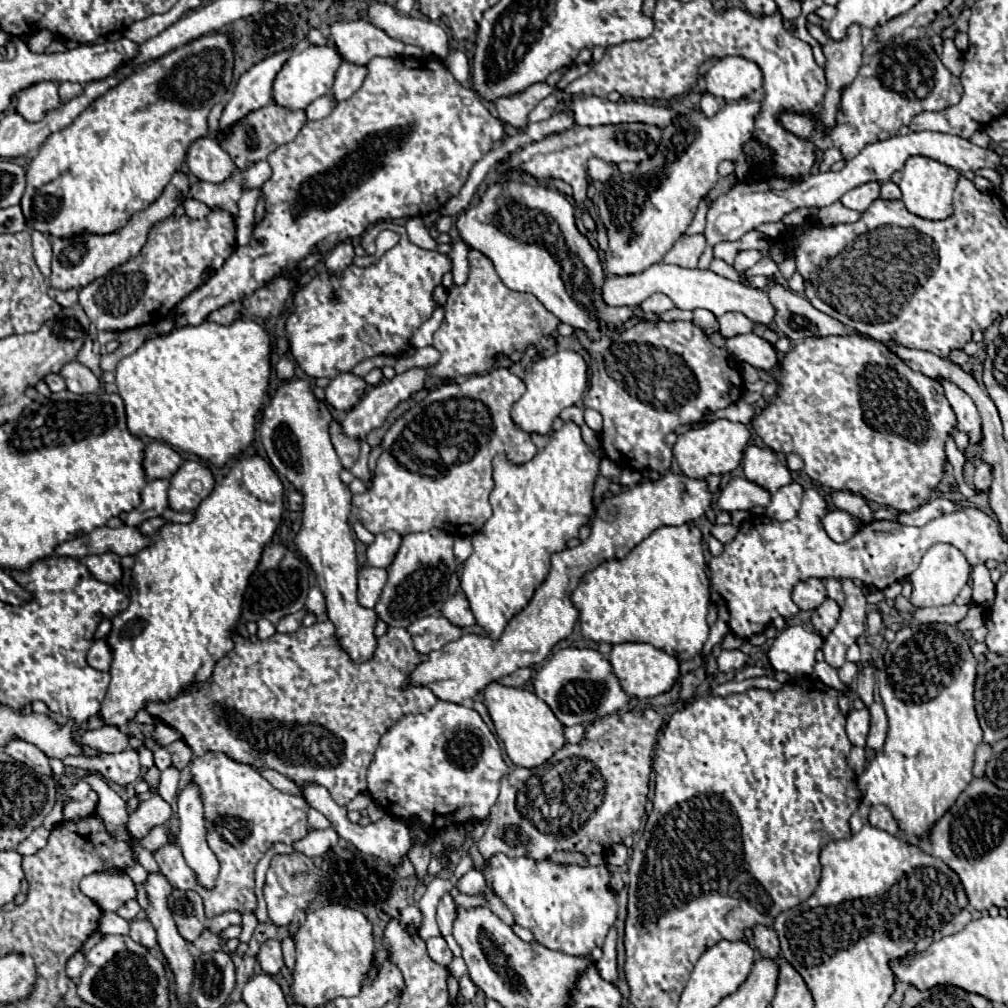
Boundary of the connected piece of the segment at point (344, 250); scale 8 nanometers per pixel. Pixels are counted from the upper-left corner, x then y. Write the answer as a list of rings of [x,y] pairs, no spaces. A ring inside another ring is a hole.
[[[341,243],[337,245],[331,255],[327,255],[325,259],[325,267],[329,271],[329,275],[341,275],[351,263],[353,263],[353,245],[351,243]]]

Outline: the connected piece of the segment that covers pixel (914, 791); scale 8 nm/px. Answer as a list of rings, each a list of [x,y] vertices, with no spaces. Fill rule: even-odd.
[[[937,623],[937,625],[909,625],[909,627],[899,629],[895,641],[889,643],[889,649],[885,653],[887,677],[883,677],[879,681],[879,693],[881,693],[881,699],[883,699],[883,705],[885,705],[885,711],[887,711],[887,717],[889,717],[887,741],[885,741],[883,749],[875,755],[875,759],[867,765],[867,769],[857,777],[857,785],[859,785],[859,791],[863,795],[865,805],[885,805],[885,807],[889,807],[895,821],[899,823],[899,829],[903,831],[903,839],[913,843],[913,845],[919,845],[923,849],[927,849],[931,845],[929,835],[931,835],[931,829],[935,827],[935,823],[955,805],[961,791],[973,779],[971,769],[973,769],[973,761],[975,761],[975,749],[983,739],[983,733],[981,733],[981,727],[979,727],[979,721],[977,721],[977,715],[975,715],[975,705],[973,705],[973,685],[975,685],[975,675],[977,675],[975,665],[977,665],[977,659],[973,657],[971,649],[967,645],[967,639],[961,633],[957,633],[951,625],[941,625],[941,623]]]

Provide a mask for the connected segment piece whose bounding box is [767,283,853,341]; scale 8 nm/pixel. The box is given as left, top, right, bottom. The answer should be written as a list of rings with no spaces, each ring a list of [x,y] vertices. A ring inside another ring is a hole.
[[[773,283],[767,289],[767,295],[777,309],[777,321],[773,321],[773,327],[777,323],[779,331],[791,341],[801,341],[807,337],[829,337],[829,335],[843,337],[853,333],[841,321],[821,313],[807,299],[787,291],[779,283]]]

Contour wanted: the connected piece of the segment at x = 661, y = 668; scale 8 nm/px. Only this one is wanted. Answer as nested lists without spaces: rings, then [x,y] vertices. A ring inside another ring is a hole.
[[[649,643],[613,645],[611,655],[609,655],[609,663],[611,663],[613,673],[617,675],[621,687],[625,689],[625,693],[629,697],[637,697],[637,699],[649,699],[649,697],[669,691],[671,685],[675,683],[675,679],[679,677],[679,661],[675,657],[667,655],[665,651],[655,649]]]

